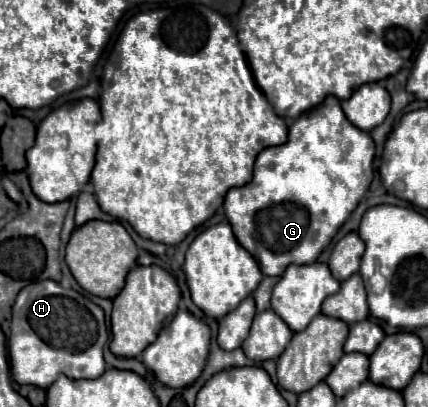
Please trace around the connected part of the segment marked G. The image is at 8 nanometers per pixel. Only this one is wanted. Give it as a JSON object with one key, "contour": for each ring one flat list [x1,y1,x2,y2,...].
{"contour":[[332,95,292,123,290,137,284,145,268,147,258,155,252,181,228,191,224,211,238,243,250,251,264,275,280,277,288,265,310,265,318,259,370,187,372,159,372,137,366,131,358,131,358,127,346,119,340,101]]}

